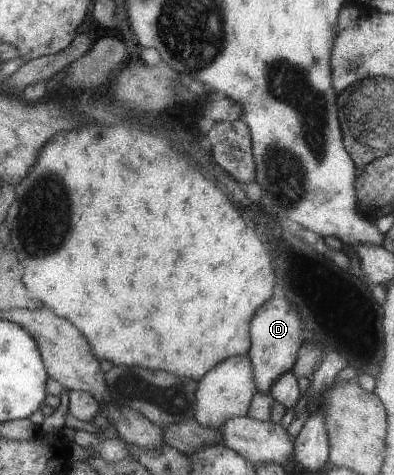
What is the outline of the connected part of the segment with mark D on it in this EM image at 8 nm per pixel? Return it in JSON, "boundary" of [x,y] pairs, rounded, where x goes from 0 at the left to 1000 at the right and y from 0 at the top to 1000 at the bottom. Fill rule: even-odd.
{"boundary":[[[685,627],[665,636],[665,644],[655,644],[655,661],[645,661],[645,678],[635,678],[632,712],[627,745],[637,758],[650,825],[680,827],[693,804],[713,787],[736,781],[749,764],[756,735],[772,716],[761,667],[731,632]]]}

